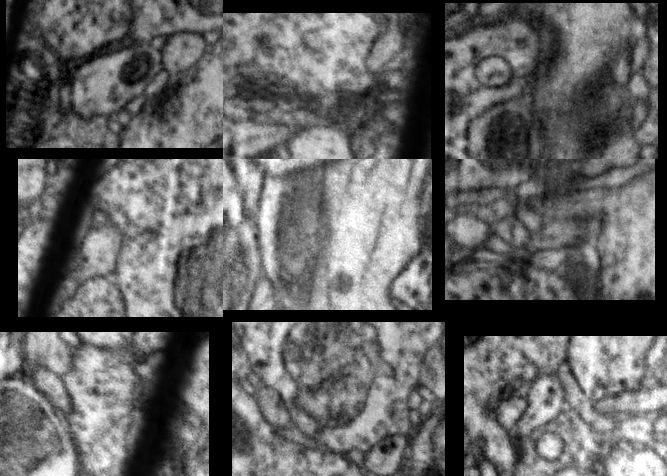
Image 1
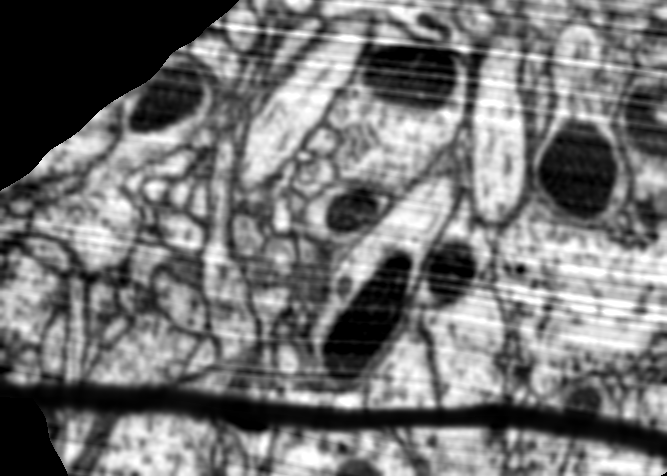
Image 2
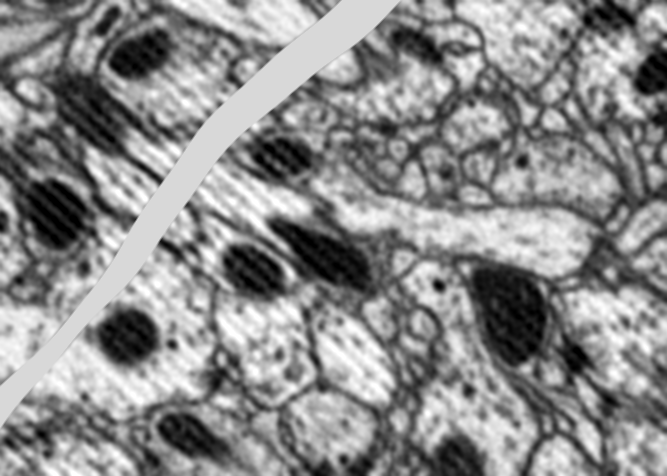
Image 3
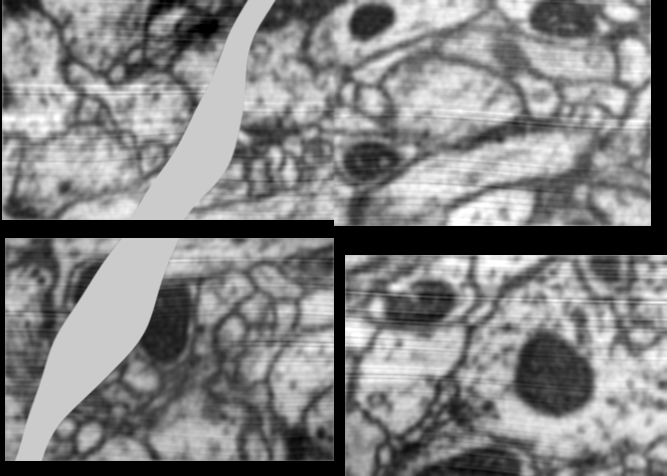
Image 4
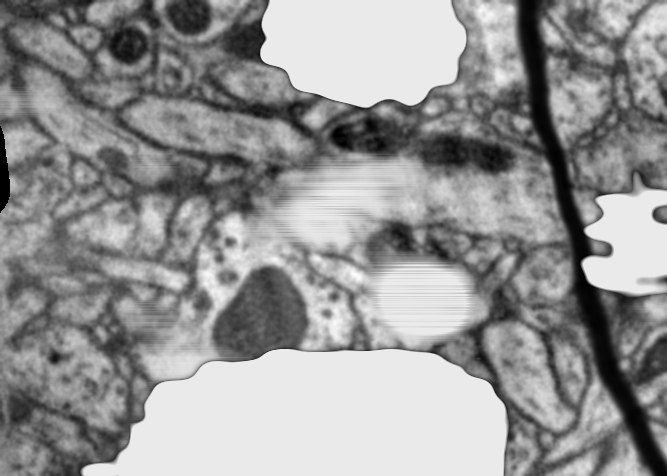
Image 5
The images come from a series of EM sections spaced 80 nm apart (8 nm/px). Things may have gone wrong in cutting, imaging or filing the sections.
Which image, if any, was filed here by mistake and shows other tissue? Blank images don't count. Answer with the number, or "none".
1

